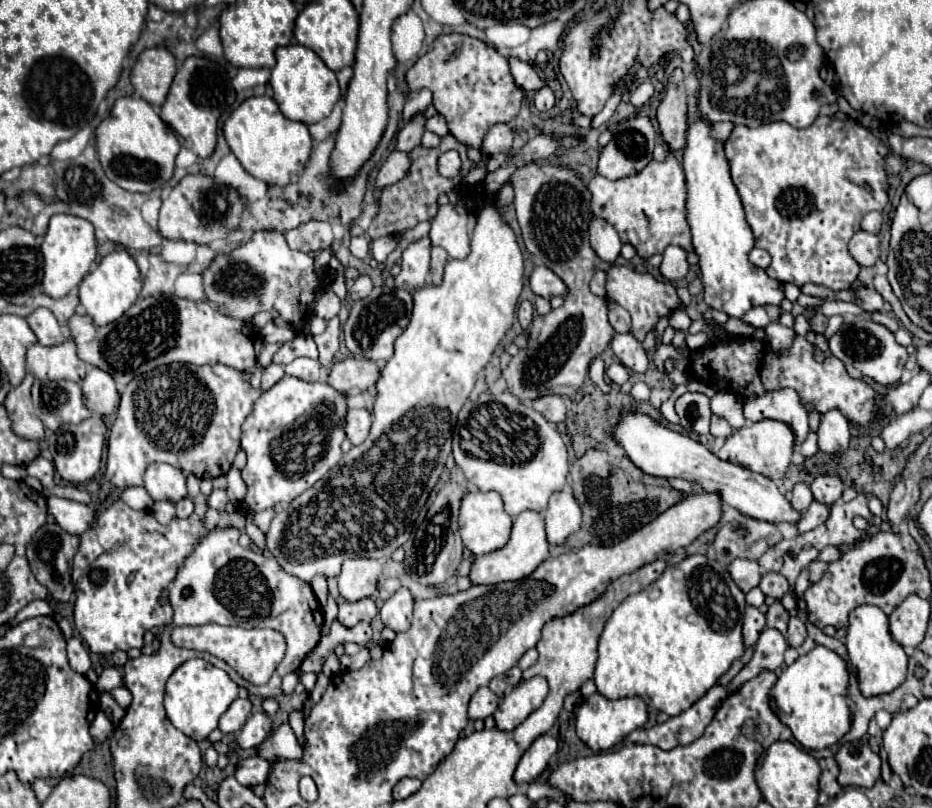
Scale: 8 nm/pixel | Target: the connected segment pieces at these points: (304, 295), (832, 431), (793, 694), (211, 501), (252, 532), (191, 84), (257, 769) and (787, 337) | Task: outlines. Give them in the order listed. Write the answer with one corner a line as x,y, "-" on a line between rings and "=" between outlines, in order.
258,230
252,234
252,238
240,246
236,246
228,254
216,254
216,258
210,262
210,266
202,272
202,284
206,298
224,314
250,322
258,312
272,312
276,310
278,316
272,320
276,326
290,328
294,332
306,332
306,328
314,320
314,304
318,302
322,290
326,288
326,274
318,272
314,268
314,258
310,258
304,252
294,252
288,248
284,234
278,230
=
832,408
820,416
820,428
818,428
818,446
822,452
834,454
844,452
850,442
850,422
848,418
838,410
=
816,646
808,654
800,656
794,664
782,668
776,684
770,690
770,696
776,704
776,712
782,720
782,724
786,724
792,730
794,738
808,750
822,750
822,748
836,744
850,728
850,710
846,704
846,688
848,688
846,662
836,652
832,652
824,646
=
214,490
208,498
208,506
210,508
216,508
218,512
224,512
224,506
228,502
228,496
226,496
226,490
=
246,516
248,518
248,524
246,524
246,534
252,538
252,542
258,546
258,548
264,548
264,532
262,530
258,530
252,522
250,522
250,516
=
190,56
174,76
168,98
160,108
160,118
176,132
184,148
196,152
200,158
208,158
216,146
218,118
232,108
234,100
236,92
226,70
206,56
=
252,756
252,758
244,758
238,762
236,766
236,780
242,786
256,786
256,784
264,784
268,778
268,770
270,770
270,762
260,758
260,756
=
774,322
772,326
766,326
764,328
766,332
766,344
774,350
774,352
784,352
792,346
794,338
796,338
796,332
788,326
782,326
778,322

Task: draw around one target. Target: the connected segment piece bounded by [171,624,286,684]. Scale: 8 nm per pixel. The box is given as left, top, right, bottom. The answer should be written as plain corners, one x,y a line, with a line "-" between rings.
208,626
175,627
172,630
171,639
178,648
190,648
190,650
208,650
210,654
226,660
244,680
252,684
264,684
274,674
276,666
282,662
286,654
286,638
282,632
272,628
236,628
236,626

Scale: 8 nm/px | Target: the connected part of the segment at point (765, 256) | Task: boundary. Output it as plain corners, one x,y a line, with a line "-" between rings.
754,248
752,252
750,252
750,262
754,264
754,266
758,266
758,268
768,268
770,266
770,254
766,252
766,250
762,250
762,248

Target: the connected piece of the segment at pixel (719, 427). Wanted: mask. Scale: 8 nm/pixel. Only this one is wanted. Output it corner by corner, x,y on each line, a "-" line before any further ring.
712,416
712,424
710,424
710,434
714,436
730,436
730,426
724,418
720,416

